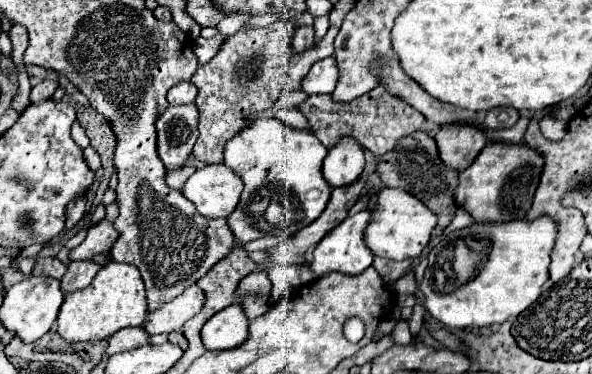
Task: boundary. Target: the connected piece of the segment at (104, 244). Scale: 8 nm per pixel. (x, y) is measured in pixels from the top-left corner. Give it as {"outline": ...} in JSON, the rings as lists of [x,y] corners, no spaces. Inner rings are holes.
{"outline":[[[102,219],[96,225],[90,225],[86,239],[76,249],[70,251],[70,259],[72,261],[90,259],[90,257],[94,257],[98,253],[108,253],[112,249],[112,245],[114,245],[116,237],[118,237],[118,231],[116,231],[114,223]]]}

